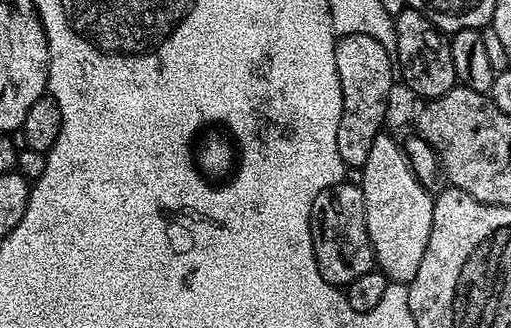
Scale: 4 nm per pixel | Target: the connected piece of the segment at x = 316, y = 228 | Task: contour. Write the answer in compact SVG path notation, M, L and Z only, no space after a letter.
M343 181L324 189L312 201L310 232L316 265L324 281L345 285L364 277L364 273L375 270L374 246L368 237L364 193L357 182Z

